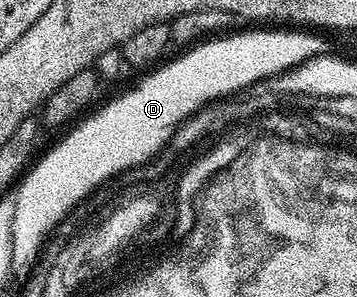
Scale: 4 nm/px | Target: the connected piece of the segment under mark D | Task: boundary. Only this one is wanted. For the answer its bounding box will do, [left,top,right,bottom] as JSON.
[21,31,331,201]

